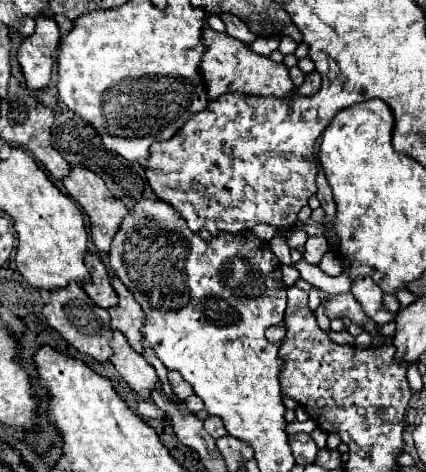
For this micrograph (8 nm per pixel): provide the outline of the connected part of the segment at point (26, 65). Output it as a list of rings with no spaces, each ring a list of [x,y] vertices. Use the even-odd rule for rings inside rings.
[[[39,16],[35,34],[25,38],[17,52],[17,60],[31,90],[47,88],[55,64],[53,52],[59,48],[59,42],[61,34],[57,22],[53,18]]]

